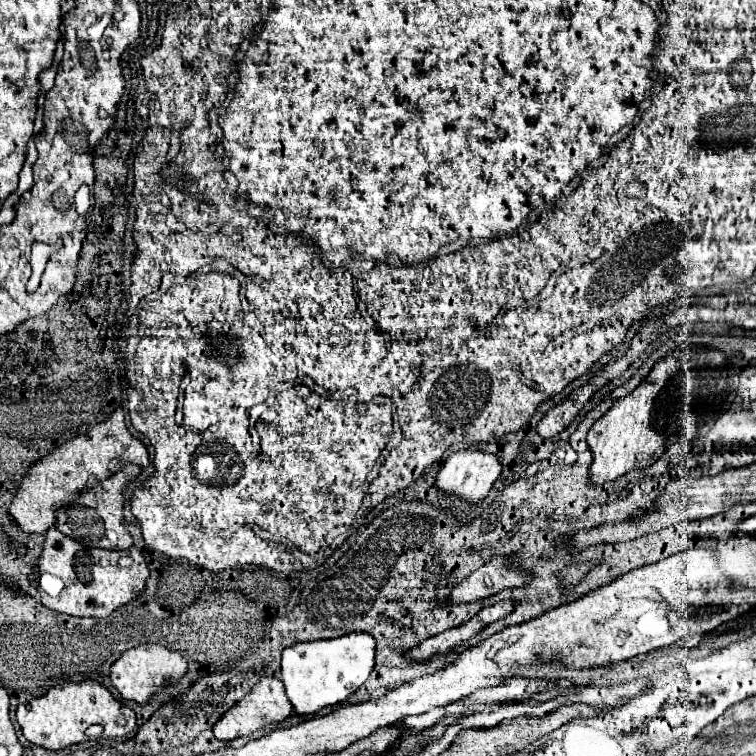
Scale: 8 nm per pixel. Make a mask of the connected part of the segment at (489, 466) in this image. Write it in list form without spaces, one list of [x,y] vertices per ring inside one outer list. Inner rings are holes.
[[[455,451],[449,455],[441,471],[437,473],[437,491],[455,495],[461,501],[479,505],[501,473],[497,455],[481,451]]]

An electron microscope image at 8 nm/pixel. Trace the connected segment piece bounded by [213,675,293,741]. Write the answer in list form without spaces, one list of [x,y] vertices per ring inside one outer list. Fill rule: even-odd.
[[[275,675],[263,677],[249,695],[245,695],[237,705],[233,705],[213,727],[213,735],[219,741],[233,741],[237,737],[253,737],[257,731],[273,725],[273,723],[281,723],[285,721],[289,715],[293,715],[293,707],[291,701],[285,695],[285,687],[281,683],[281,679],[277,679]]]

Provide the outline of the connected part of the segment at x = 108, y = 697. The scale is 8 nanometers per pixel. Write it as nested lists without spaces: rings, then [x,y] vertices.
[[[87,679],[83,683],[61,683],[49,689],[43,697],[31,699],[17,707],[17,723],[23,735],[37,747],[59,751],[75,743],[83,743],[89,725],[103,725],[105,737],[123,737],[135,729],[135,713],[117,701],[101,683]]]

